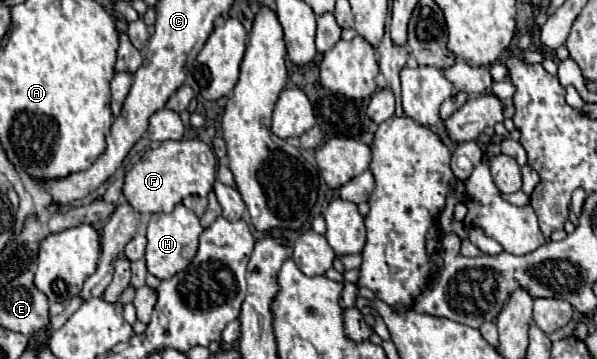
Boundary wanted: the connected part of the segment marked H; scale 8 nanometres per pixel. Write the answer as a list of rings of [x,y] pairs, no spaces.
[[[177,204],[171,214],[163,214],[163,212],[153,214],[147,226],[147,254],[145,254],[147,272],[157,276],[159,280],[167,280],[177,272],[183,272],[197,254],[201,232],[203,232],[203,226],[197,214],[185,208],[183,204]]]

